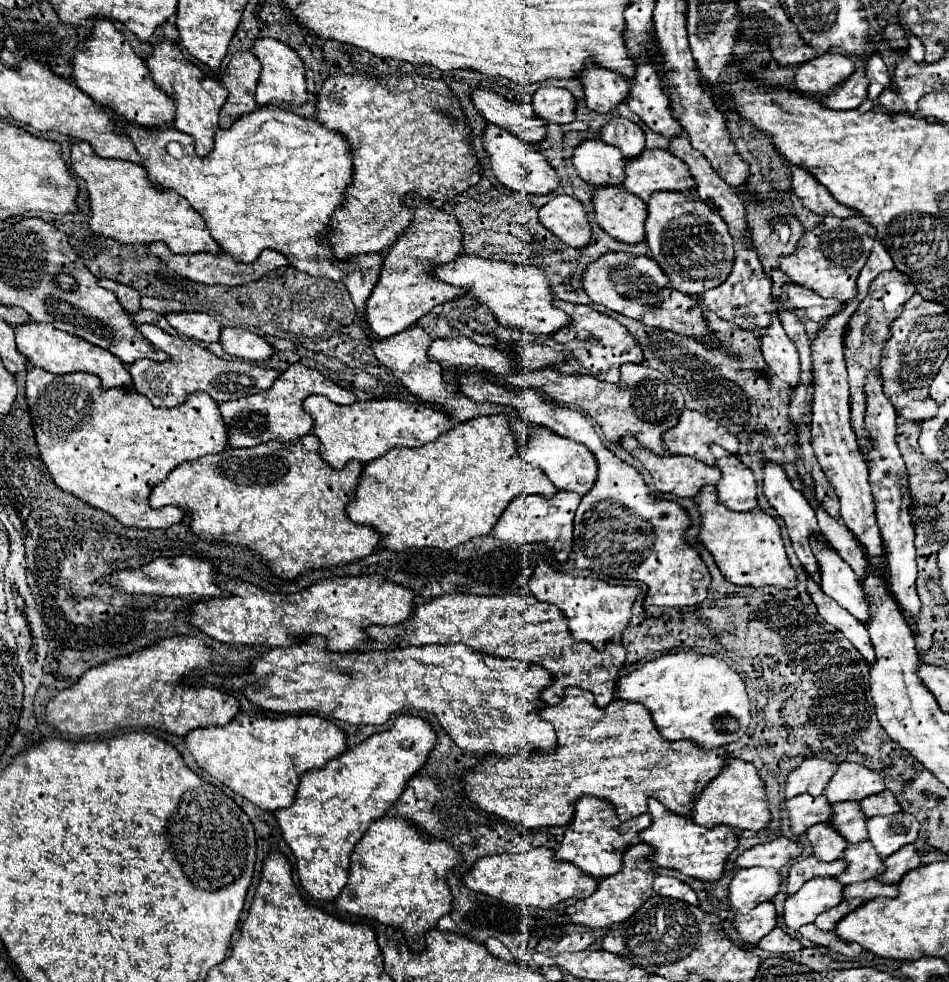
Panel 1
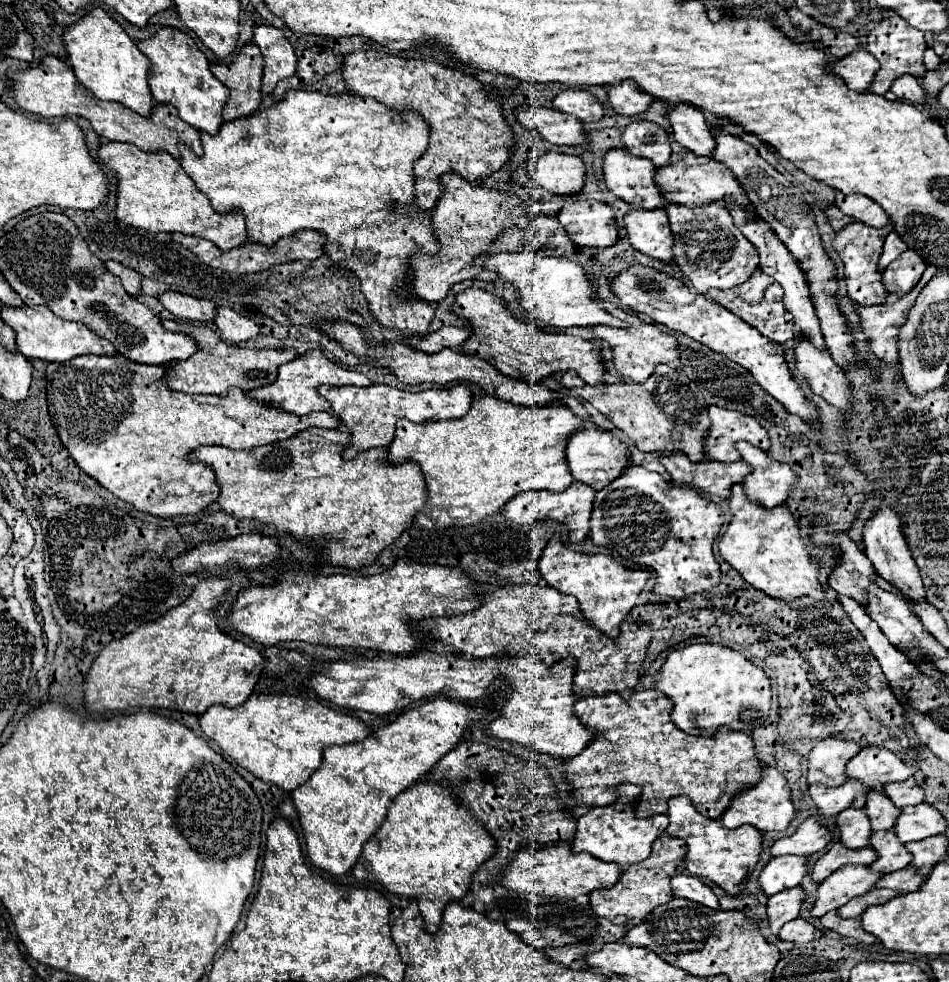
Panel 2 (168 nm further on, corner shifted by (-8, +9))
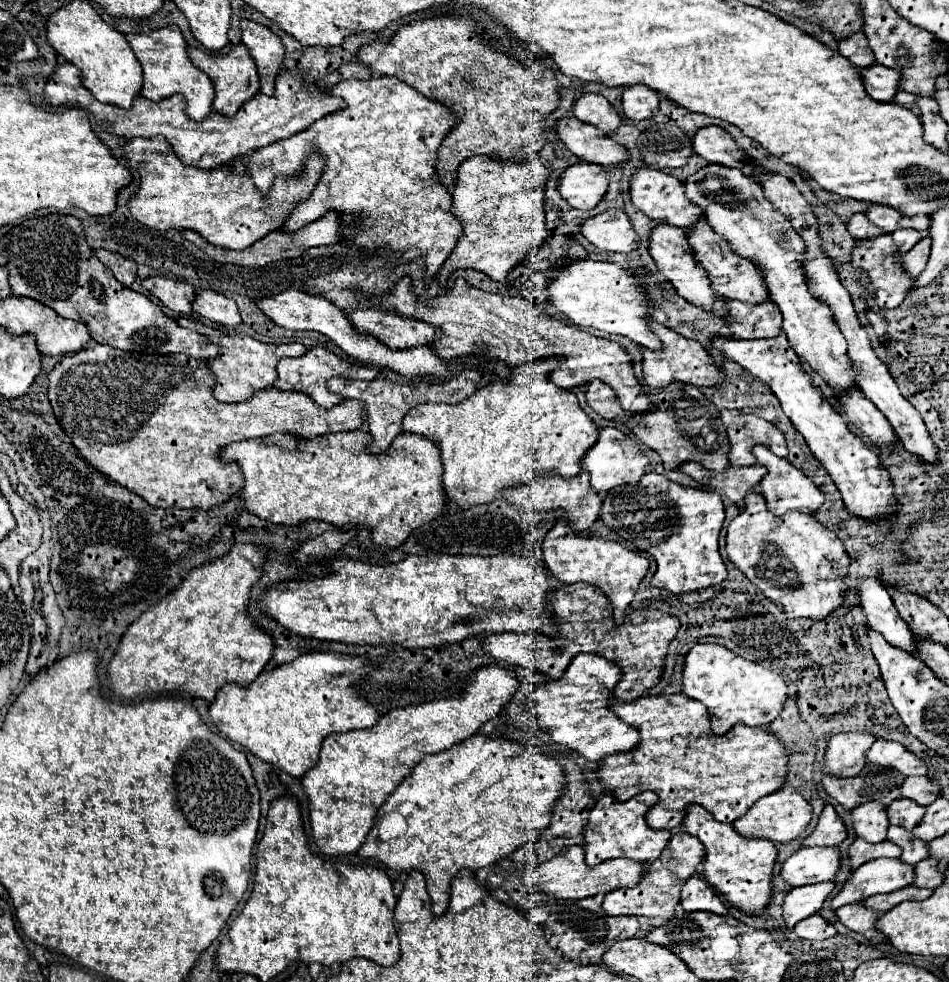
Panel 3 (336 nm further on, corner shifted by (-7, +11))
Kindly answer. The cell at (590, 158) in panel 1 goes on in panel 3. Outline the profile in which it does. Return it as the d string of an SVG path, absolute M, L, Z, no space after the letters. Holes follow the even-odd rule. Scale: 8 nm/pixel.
M639 168L631 180L631 202L651 220L669 224L669 226L677 226L683 230L689 230L695 226L695 222L703 220L703 208L699 208L697 204L693 204L687 196L685 196L685 188L683 182L679 182L677 178L655 170L655 168Z

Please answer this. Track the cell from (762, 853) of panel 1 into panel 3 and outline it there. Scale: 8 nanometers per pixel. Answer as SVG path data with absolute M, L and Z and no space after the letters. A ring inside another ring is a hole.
M827 804L821 812L819 824L815 828L815 832L805 838L805 846L837 846L847 838L847 828L843 824L843 820L837 816L835 808L831 804Z

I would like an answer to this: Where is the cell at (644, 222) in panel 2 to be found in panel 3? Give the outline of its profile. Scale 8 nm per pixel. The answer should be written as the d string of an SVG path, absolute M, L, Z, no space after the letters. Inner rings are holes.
M657 224L657 228L651 232L651 248L649 248L653 260L657 262L657 268L663 272L663 276L675 286L677 294L681 298L685 298L687 302L701 306L703 310L723 318L723 304L719 304L719 300L723 300L721 296L715 296L713 288L711 288L711 280L707 280L707 272L699 272L697 260L691 252L691 246L685 238L685 232L679 228L671 228L669 224Z

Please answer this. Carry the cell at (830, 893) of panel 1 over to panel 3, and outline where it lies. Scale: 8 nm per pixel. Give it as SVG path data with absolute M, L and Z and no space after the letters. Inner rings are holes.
M877 858L859 866L847 880L845 888L833 898L833 910L867 900L875 894L889 894L911 886L915 880L915 868L903 860Z

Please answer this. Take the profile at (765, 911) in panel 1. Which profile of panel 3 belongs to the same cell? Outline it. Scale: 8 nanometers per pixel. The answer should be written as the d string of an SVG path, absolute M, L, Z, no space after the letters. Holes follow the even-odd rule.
M821 882L821 884L793 888L783 902L783 918L787 926L793 928L797 922L809 918L811 914L817 914L833 888L835 882Z

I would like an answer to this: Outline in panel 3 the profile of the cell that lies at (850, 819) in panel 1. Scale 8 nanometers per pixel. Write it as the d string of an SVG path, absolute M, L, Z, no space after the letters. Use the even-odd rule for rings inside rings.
M901 798L901 800L895 800L889 808L889 822L891 824L897 824L897 826L903 826L907 830L915 828L915 824L919 824L919 820L923 820L923 806L907 800L907 798Z

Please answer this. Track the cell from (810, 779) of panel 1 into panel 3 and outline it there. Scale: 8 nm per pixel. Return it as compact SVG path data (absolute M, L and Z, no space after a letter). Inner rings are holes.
M867 732L835 734L825 752L825 774L857 776L865 762L865 754L877 738Z

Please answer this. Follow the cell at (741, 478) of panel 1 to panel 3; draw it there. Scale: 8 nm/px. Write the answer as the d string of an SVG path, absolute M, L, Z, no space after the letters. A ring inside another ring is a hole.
M777 456L775 466L769 468L767 476L759 484L759 490L767 500L767 508L775 512L775 516L783 516L793 510L815 514L825 502L821 490L811 478L791 466L789 460L781 460Z

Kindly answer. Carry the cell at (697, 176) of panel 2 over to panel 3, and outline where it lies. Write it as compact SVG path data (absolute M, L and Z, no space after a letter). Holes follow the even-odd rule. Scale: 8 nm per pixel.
M711 164L689 176L685 182L685 192L691 202L703 208L709 218L709 226L725 236L739 256L755 260L763 268L765 288L769 290L771 300L779 304L783 314L783 330L787 332L789 344L799 358L803 358L835 392L845 392L847 388L857 386L857 372L849 362L847 342L831 316L831 308L827 308L821 300L815 300L807 288L807 280L803 280L803 260L807 260L803 238L795 232L787 216L773 210L761 184L737 168Z

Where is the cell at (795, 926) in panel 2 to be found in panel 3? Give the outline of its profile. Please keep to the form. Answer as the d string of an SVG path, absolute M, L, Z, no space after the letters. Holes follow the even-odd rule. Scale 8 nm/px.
M813 914L809 918L805 918L803 922L799 922L793 932L799 936L799 938L807 938L807 940L825 940L825 938L831 938L837 934L837 928L833 924L829 924L823 916L819 914Z

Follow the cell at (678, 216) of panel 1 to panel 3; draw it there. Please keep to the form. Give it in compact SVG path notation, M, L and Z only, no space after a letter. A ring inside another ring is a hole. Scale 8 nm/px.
M697 222L695 228L691 228L691 232L687 232L687 240L695 252L697 262L709 272L711 278L711 288L721 294L723 298L729 300L741 300L741 302L749 302L749 304L759 304L763 300L769 300L769 292L763 286L763 272L751 262L741 258L739 254L735 254L729 246L729 242L719 236L717 232L713 232L713 228L707 222Z

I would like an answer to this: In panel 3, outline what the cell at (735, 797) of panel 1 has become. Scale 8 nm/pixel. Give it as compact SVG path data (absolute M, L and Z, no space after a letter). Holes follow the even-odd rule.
M787 784L785 788L781 788L769 796L763 796L759 802L755 802L751 806L751 810L747 812L747 816L743 816L741 820L735 820L733 826L745 838L765 838L771 842L785 844L785 842L799 838L805 832L805 828L811 822L811 812L813 812L811 804L793 786Z

